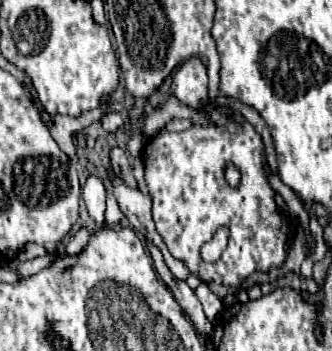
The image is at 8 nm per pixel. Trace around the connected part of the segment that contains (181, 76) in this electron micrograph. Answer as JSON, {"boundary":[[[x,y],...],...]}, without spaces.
{"boundary":[[[200,58],[186,60],[176,74],[172,74],[172,94],[186,106],[198,108],[202,98],[208,96],[206,66]]]}

